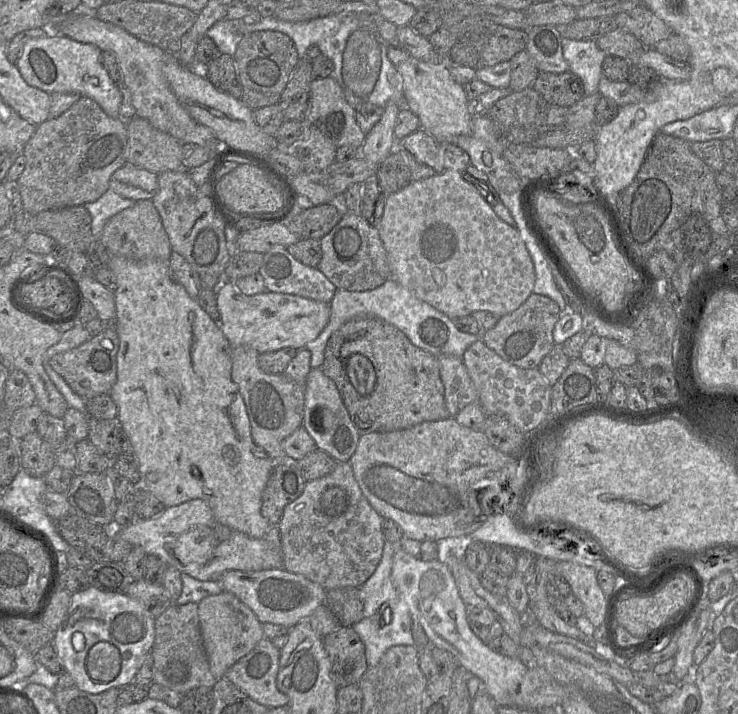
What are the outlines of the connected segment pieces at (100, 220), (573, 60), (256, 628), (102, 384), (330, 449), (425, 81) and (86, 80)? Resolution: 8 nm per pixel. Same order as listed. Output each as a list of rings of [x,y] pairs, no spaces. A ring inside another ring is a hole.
[[[108,189],[96,201],[84,204],[83,206],[91,216],[93,237],[100,239],[106,221],[122,210],[132,207],[135,202]]]
[[[562,38],[563,57],[569,70],[578,76],[584,85],[584,94],[593,95],[598,92],[602,76],[602,63],[606,54],[599,49],[596,41],[572,40]]]
[[[228,591],[202,599],[198,614],[210,670],[217,680],[224,678],[225,672],[265,637],[263,624],[255,613]]]
[[[114,323],[97,336],[68,351],[54,355],[49,364],[66,381],[71,389],[88,400],[100,394],[109,394],[117,379],[117,352],[119,338]]]
[[[321,368],[312,369],[306,379],[304,415],[307,415],[307,424],[311,431],[310,436],[315,442],[315,448],[326,452],[337,462],[349,462],[361,434],[352,423],[337,386]],[[313,409],[317,417],[315,423],[314,420],[311,422]]]
[[[410,56],[396,68],[400,77],[405,104],[419,118],[421,129],[428,132],[439,143],[453,143],[458,136],[470,133],[472,115],[469,112],[469,100],[465,95],[463,86],[451,77],[447,65],[434,65]]]
[[[64,35],[29,40],[16,62],[24,80],[32,87],[51,93],[76,93],[93,99],[113,118],[119,118],[122,96],[103,67],[103,52],[95,45],[75,41]]]

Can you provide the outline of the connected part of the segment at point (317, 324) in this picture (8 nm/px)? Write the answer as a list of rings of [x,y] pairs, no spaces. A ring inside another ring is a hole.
[[[230,281],[221,283],[216,296],[220,328],[231,346],[249,346],[259,354],[283,348],[305,348],[307,343],[318,337],[330,318],[329,303],[269,291],[245,295]]]

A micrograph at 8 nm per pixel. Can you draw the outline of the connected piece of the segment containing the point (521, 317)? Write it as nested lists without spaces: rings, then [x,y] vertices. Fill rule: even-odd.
[[[531,293],[519,308],[502,316],[491,329],[482,331],[481,340],[504,361],[524,369],[536,368],[555,345],[552,333],[559,319],[560,310],[553,300]]]

